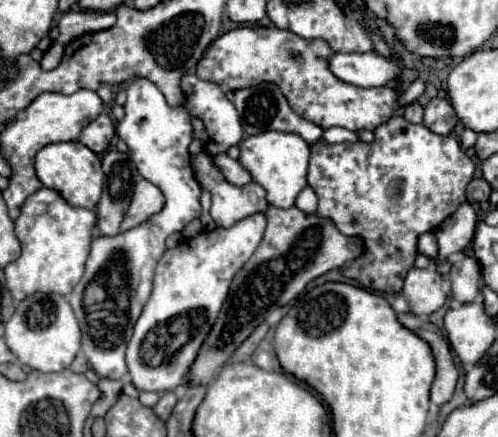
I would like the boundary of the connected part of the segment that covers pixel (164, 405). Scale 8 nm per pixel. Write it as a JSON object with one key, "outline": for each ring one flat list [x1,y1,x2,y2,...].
{"outline":[[166,393,160,401,158,401,158,405,154,407,154,413,162,419,162,421,166,421,168,417,170,417,170,413,172,413,172,409,174,409,174,405,176,405,176,395,174,393]]}

